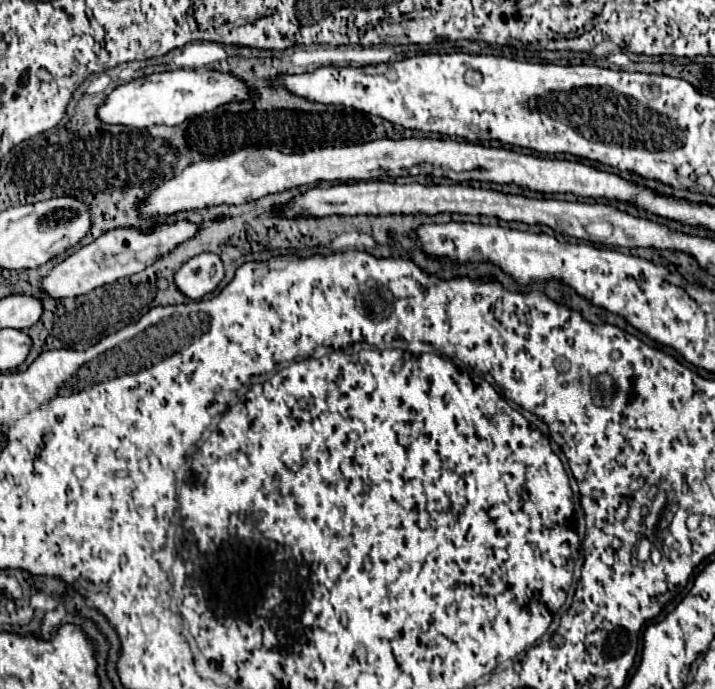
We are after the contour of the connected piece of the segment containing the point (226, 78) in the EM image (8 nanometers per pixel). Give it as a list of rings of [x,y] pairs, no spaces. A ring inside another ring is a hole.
[[[175,69],[165,73],[151,73],[115,87],[105,103],[97,107],[97,119],[105,125],[151,127],[151,125],[181,125],[187,117],[203,115],[231,101],[249,101],[249,89],[231,73],[207,69]]]

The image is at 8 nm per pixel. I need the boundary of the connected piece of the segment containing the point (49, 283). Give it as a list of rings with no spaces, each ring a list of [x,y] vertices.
[[[179,221],[175,225],[159,225],[151,233],[141,233],[137,229],[113,229],[107,231],[103,237],[95,239],[93,243],[81,247],[77,253],[65,257],[59,265],[55,265],[39,283],[43,293],[47,293],[51,299],[63,299],[63,297],[79,297],[95,287],[101,287],[105,283],[113,283],[125,275],[133,275],[155,263],[159,257],[175,249],[179,243],[187,241],[195,235],[199,225],[189,221]]]

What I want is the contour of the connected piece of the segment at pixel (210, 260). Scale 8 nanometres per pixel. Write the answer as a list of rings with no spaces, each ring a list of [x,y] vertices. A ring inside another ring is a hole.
[[[201,253],[183,263],[173,275],[175,287],[189,299],[203,299],[213,293],[225,275],[223,263],[215,253]]]

